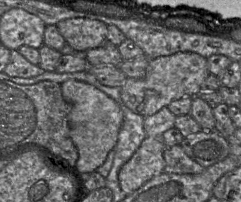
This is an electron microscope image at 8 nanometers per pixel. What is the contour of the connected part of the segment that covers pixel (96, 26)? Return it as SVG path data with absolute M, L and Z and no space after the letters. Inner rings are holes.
M64 20L58 29L66 43L76 52L88 52L109 41L107 25L98 20Z

